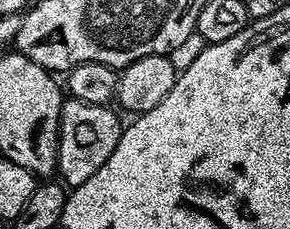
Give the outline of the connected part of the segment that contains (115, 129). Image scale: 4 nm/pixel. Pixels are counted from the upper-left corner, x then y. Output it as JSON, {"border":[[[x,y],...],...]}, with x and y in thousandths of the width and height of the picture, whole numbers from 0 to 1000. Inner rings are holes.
{"border":[[[248,428],[214,450],[197,620],[197,751],[241,825],[286,812],[286,795],[300,795],[300,777],[314,777],[314,760],[328,760],[328,742],[341,742],[341,725],[355,725],[355,707],[383,690],[383,655],[410,638],[424,524],[390,480],[359,454],[303,454]]]}

